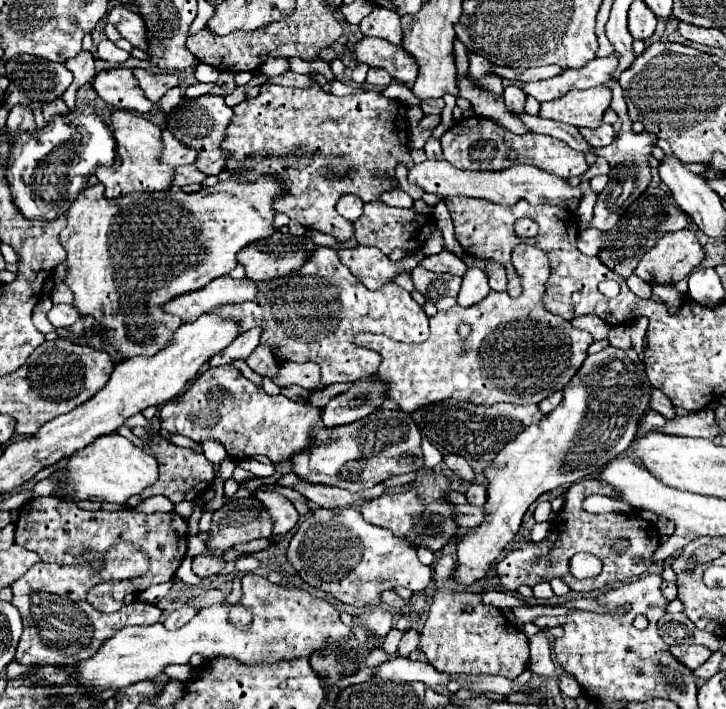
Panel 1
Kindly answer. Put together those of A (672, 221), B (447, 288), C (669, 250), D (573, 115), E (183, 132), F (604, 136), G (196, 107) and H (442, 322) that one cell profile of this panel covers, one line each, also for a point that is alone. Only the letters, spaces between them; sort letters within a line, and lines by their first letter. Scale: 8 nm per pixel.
A
B
C
D
E G
F
H

